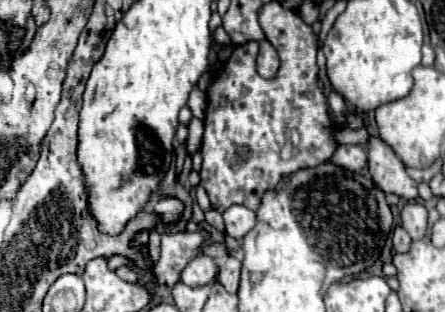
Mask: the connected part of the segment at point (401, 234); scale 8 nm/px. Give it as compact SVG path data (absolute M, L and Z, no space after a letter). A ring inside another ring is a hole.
M402 226L394 228L394 232L392 232L392 244L394 244L396 252L406 252L410 248L410 242L412 242L412 238L408 236L408 232Z

